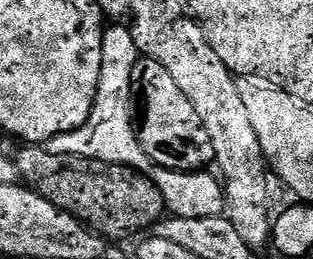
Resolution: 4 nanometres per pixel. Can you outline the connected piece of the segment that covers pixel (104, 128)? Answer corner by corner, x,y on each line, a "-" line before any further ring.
112,25
102,37
102,73
98,81
98,93
88,120
70,133
62,133
46,144
55,155
77,155
87,159
101,159
104,163
113,161
126,163
141,171
158,189
164,198
164,206
178,217
223,216
224,189
221,180
207,170
171,171
154,163
140,147
137,128
134,126
134,96
132,74
136,60
141,58
131,30
124,25

